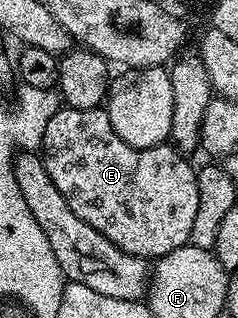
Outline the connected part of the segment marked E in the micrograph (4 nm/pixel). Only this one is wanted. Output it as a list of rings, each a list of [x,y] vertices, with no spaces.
[[[63,105],[60,106],[57,113],[53,113],[53,117],[49,117],[49,121],[45,125],[41,158],[49,177],[53,177],[53,185],[57,185],[61,197],[65,197],[65,201],[69,201],[69,209],[73,209],[73,213],[77,213],[77,217],[81,217],[81,221],[93,225],[93,229],[97,229],[97,233],[109,237],[109,241],[113,241],[113,245],[117,245],[125,253],[140,255],[142,259],[154,261],[165,253],[173,253],[173,249],[188,246],[193,229],[193,220],[197,213],[197,171],[194,166],[191,168],[189,161],[191,159],[182,151],[176,150],[174,146],[162,143],[149,149],[133,149],[133,145],[125,145],[125,141],[121,141],[121,137],[117,137],[117,133],[113,133],[113,125],[109,125],[106,110],[97,107],[73,109]]]

